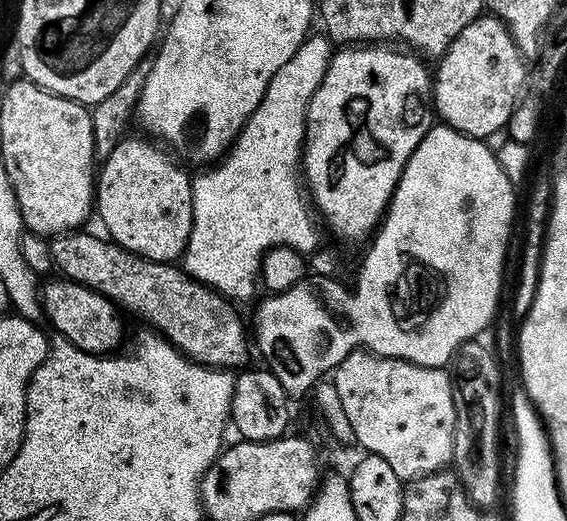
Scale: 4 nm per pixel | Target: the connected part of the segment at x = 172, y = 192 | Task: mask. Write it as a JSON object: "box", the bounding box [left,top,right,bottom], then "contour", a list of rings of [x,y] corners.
{"box":[96,136,194,261],"contour":[[[129,136],[118,141],[97,169],[96,216],[106,227],[105,235],[119,247],[145,260],[177,261],[186,251],[192,230],[194,186],[191,173],[186,173],[181,168],[183,165],[153,139]]]}

